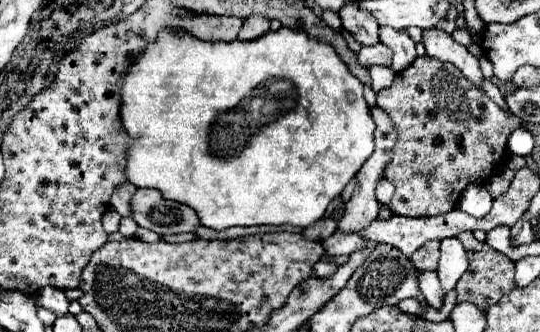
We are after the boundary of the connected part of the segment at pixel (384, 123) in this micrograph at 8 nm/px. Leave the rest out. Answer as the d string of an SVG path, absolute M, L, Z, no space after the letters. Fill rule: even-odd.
M379 107L371 109L371 115L375 119L375 151L373 155L365 161L365 165L361 167L361 171L357 173L357 187L351 195L351 199L345 203L345 213L341 217L341 221L337 223L337 231L339 233L359 233L363 227L367 227L371 221L377 219L377 213L379 213L379 205L377 205L377 199L375 199L375 183L377 179L383 175L387 163L391 161L391 149L393 149L393 143L395 143L395 131L393 131L393 125L391 125L391 119L385 115L385 111L381 111Z

